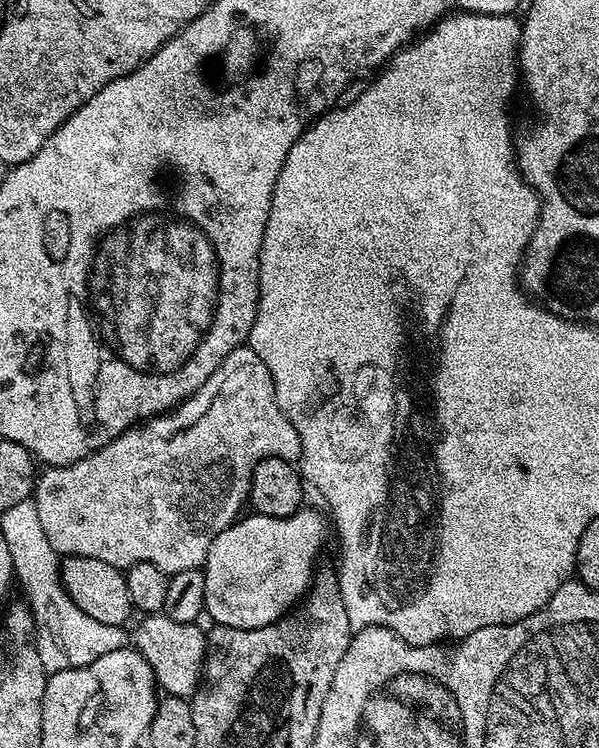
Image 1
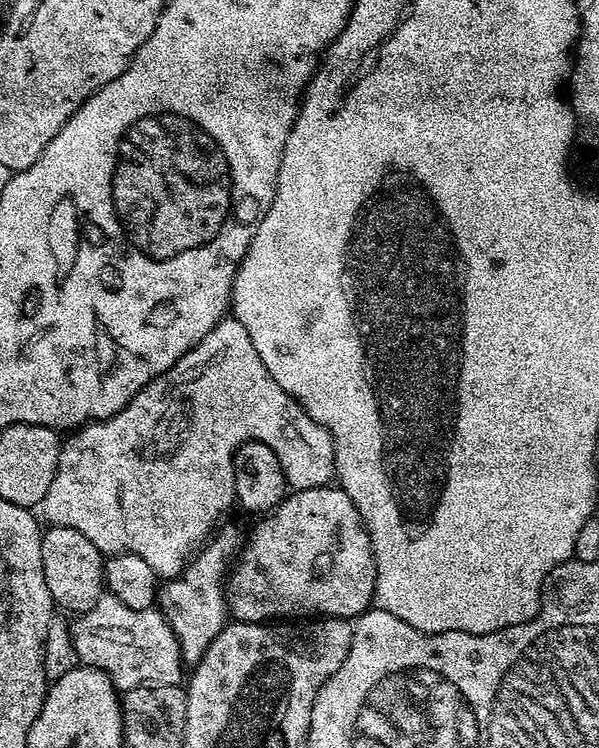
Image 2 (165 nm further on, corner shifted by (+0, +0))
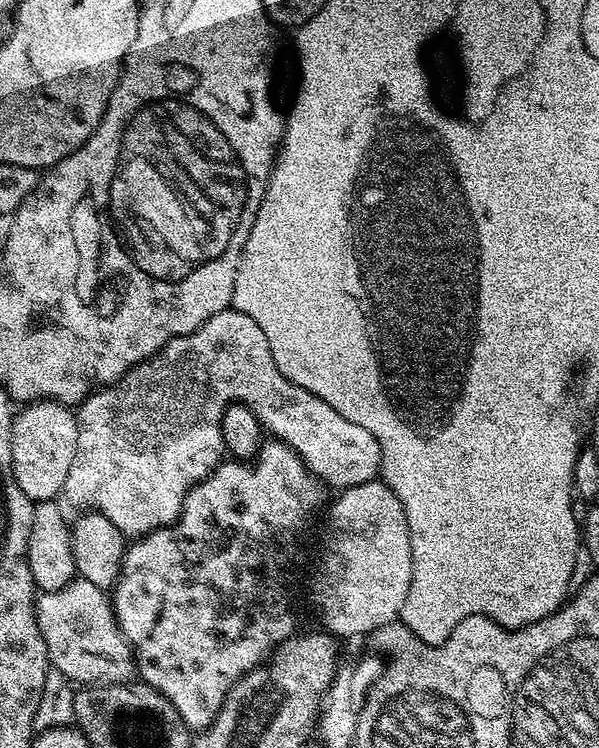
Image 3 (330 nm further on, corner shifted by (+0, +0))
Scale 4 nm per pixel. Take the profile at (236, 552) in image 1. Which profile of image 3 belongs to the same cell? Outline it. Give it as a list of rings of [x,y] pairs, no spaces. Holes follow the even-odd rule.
[[[379,478],[370,482],[362,482],[358,486],[345,488],[337,496],[340,497],[333,504],[331,501],[326,508],[326,513],[328,512],[329,518],[332,519],[332,537],[329,538],[328,545],[325,546],[324,553],[320,556],[320,569],[317,570],[316,581],[312,584],[312,604],[316,607],[316,612],[320,615],[321,622],[324,623],[321,624],[323,631],[337,638],[343,638],[343,636],[367,637],[378,626],[391,624],[399,617],[402,610],[402,602],[406,600],[406,594],[410,588],[412,555],[410,554],[410,532],[406,526],[406,510],[402,510],[402,502],[398,502],[394,490],[390,490],[390,486],[386,486],[383,480]]]

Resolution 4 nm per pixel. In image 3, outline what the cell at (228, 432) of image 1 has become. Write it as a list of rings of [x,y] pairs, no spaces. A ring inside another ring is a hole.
[[[225,310],[214,314],[198,330],[194,330],[185,336],[177,336],[162,351],[154,353],[152,357],[142,361],[141,364],[135,364],[120,380],[101,387],[91,396],[80,401],[75,409],[76,425],[78,426],[78,450],[74,450],[74,463],[70,465],[70,474],[66,474],[66,486],[62,493],[63,499],[68,499],[74,507],[80,508],[76,510],[101,512],[106,518],[110,518],[110,522],[114,522],[114,526],[118,526],[118,530],[128,538],[142,537],[147,532],[153,532],[155,528],[167,528],[169,524],[180,517],[184,495],[199,480],[205,480],[222,463],[222,453],[225,451],[225,446],[220,433],[220,423],[222,422],[222,414],[232,404],[247,406],[256,415],[265,433],[289,444],[302,457],[305,466],[329,489],[343,490],[379,477],[380,443],[374,438],[374,434],[370,434],[370,430],[366,430],[363,426],[357,426],[354,422],[350,422],[350,418],[342,418],[342,414],[338,414],[338,410],[326,406],[326,402],[322,402],[322,398],[310,394],[310,390],[306,390],[302,386],[294,386],[294,382],[287,380],[282,374],[282,370],[278,370],[278,366],[274,362],[274,354],[270,354],[270,342],[266,342],[266,334],[262,334],[258,322],[254,322],[254,318],[250,318],[241,312]]]

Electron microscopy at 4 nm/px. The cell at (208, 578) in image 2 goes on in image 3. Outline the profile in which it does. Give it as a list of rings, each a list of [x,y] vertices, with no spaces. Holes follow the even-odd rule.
[[[265,439],[259,452],[247,462],[235,458],[225,459],[210,473],[205,480],[197,484],[184,495],[180,517],[167,528],[155,528],[153,532],[133,539],[125,547],[124,561],[120,567],[120,577],[116,579],[115,588],[111,589],[112,609],[116,612],[116,621],[120,632],[128,639],[136,662],[139,679],[158,690],[178,710],[182,722],[186,722],[189,730],[203,730],[212,725],[212,719],[224,705],[230,689],[237,684],[247,672],[263,665],[266,657],[280,647],[297,631],[296,620],[292,617],[292,608],[288,605],[288,571],[292,568],[292,559],[296,556],[296,547],[300,544],[300,535],[304,527],[312,520],[316,511],[323,509],[326,486],[304,464],[304,460],[283,440]]]

